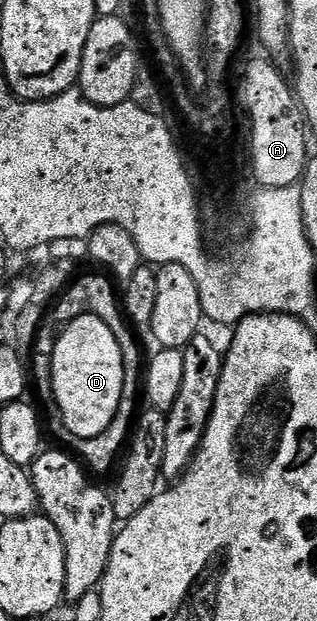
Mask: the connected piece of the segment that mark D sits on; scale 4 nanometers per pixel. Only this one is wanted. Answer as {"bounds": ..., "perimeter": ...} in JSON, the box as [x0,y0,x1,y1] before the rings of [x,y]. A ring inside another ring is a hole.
{"bounds":[50,314,124,439],"perimeter":[[[88,314],[71,319],[54,342],[50,368],[54,386],[52,399],[58,402],[60,422],[81,439],[100,437],[100,433],[112,425],[124,393],[124,357],[116,337],[112,337],[109,323]]]}

